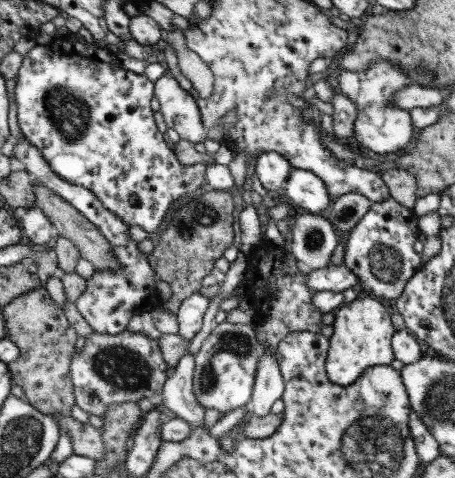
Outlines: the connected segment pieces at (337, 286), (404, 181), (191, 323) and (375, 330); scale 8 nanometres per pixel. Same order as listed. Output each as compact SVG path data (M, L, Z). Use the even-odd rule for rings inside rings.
M330 265L328 268L310 271L306 284L307 289L311 287L315 292L341 292L347 288L356 290L360 283L349 268L343 265Z
M385 167L380 176L387 187L389 195L400 206L413 209L416 200L416 183L413 176L403 169L392 169Z
M195 292L180 303L175 316L178 324L177 333L183 337L183 340L191 340L199 330L201 318L205 314L208 302L209 299Z
M360 295L343 304L333 312L332 334L328 338L324 370L331 384L349 386L359 378L365 368L389 365L394 359L390 346L393 326L389 320L389 305L382 305L375 299Z

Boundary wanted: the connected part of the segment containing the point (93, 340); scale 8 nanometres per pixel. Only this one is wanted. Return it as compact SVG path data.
M127 330L116 335L89 334L79 350L74 348L69 364L75 404L85 413L100 418L113 404L158 399L169 373L157 340Z

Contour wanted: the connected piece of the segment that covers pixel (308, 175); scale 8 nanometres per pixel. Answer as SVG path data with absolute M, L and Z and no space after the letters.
M291 169L290 176L282 187L285 197L307 213L323 215L332 204L326 184L311 172Z

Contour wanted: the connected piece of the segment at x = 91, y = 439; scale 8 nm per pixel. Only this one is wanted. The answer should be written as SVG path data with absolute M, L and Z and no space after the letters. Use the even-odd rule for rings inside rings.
M54 413L52 416L59 427L60 433L67 433L70 437L72 454L85 456L93 460L101 460L105 454L105 447L101 441L101 433L89 423L80 423L71 416L62 416Z

